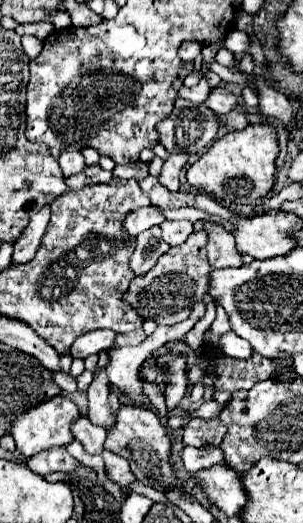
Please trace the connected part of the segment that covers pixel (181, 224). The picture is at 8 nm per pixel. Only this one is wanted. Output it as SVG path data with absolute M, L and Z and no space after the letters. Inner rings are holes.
M164 221L164 225L160 227L162 227L162 239L168 241L168 245L172 247L186 241L194 231L190 221Z

